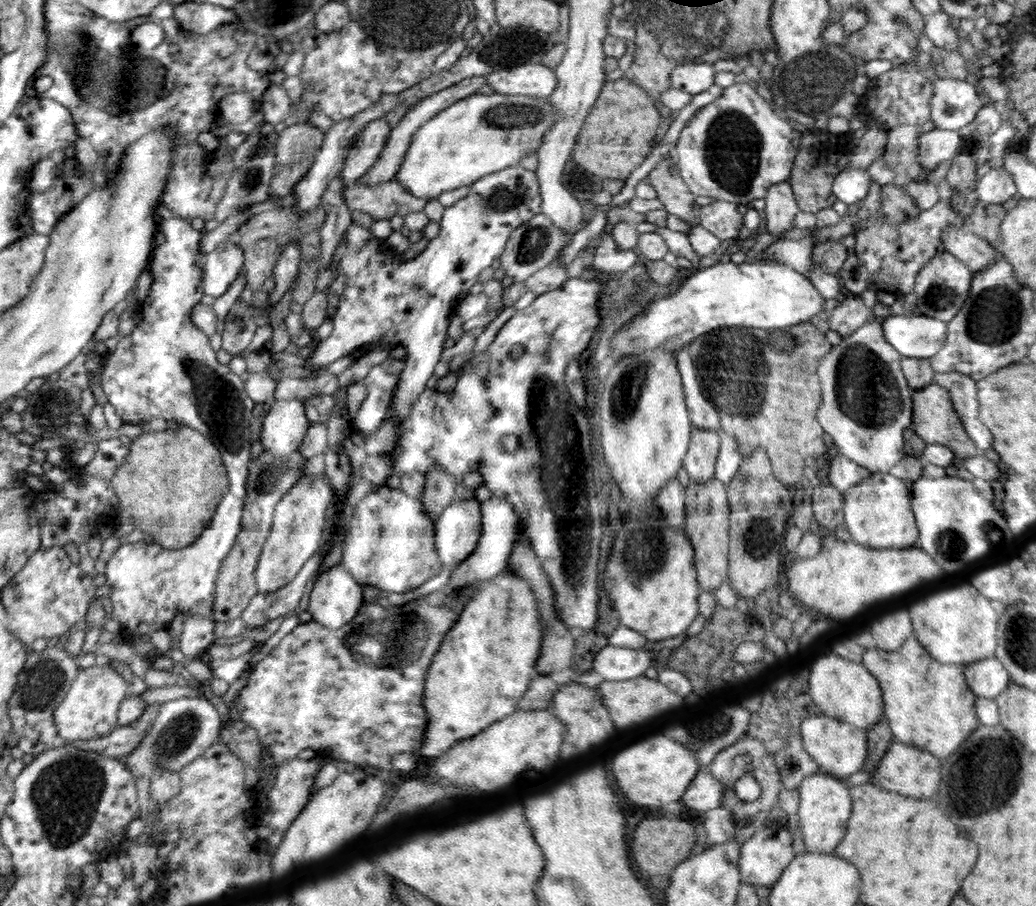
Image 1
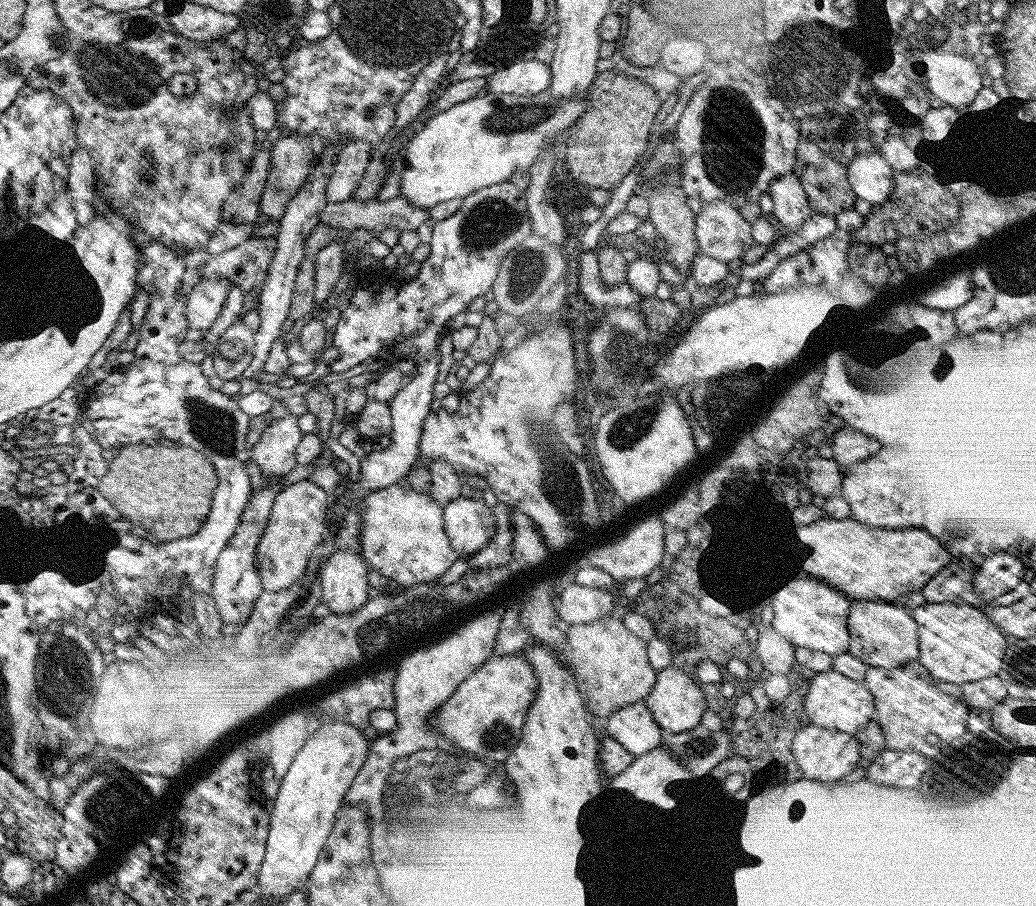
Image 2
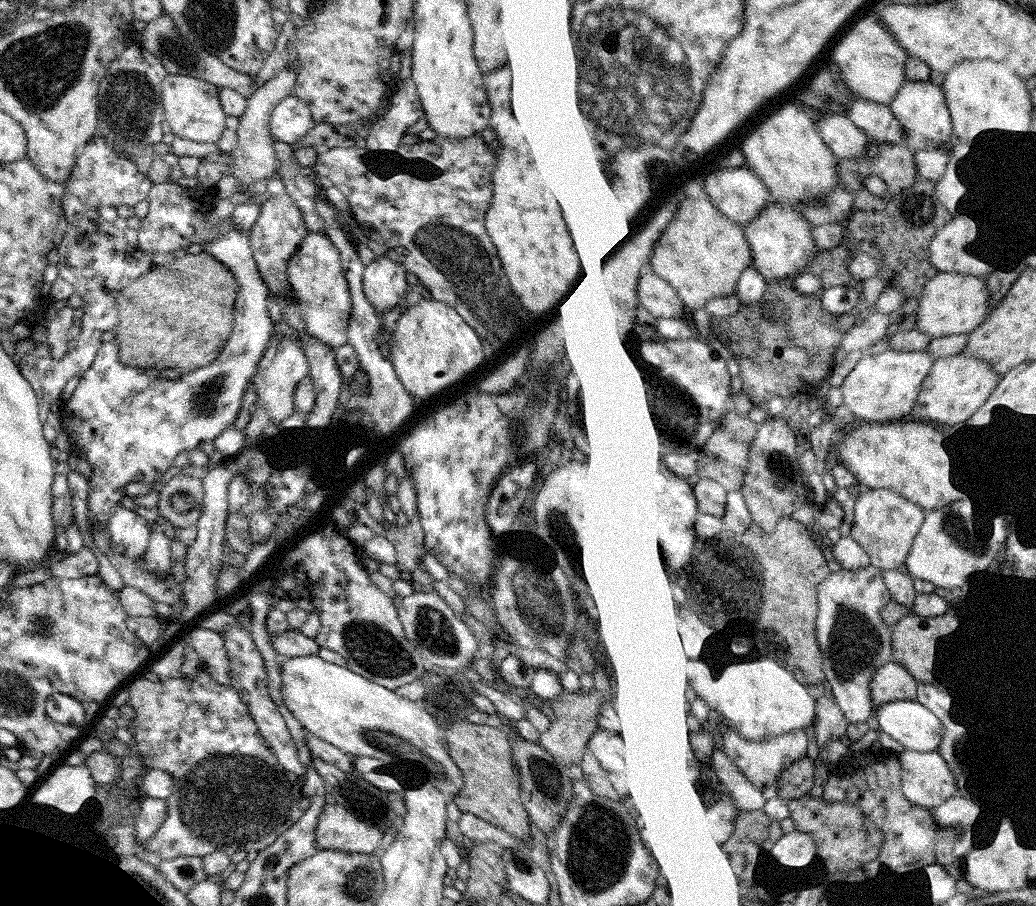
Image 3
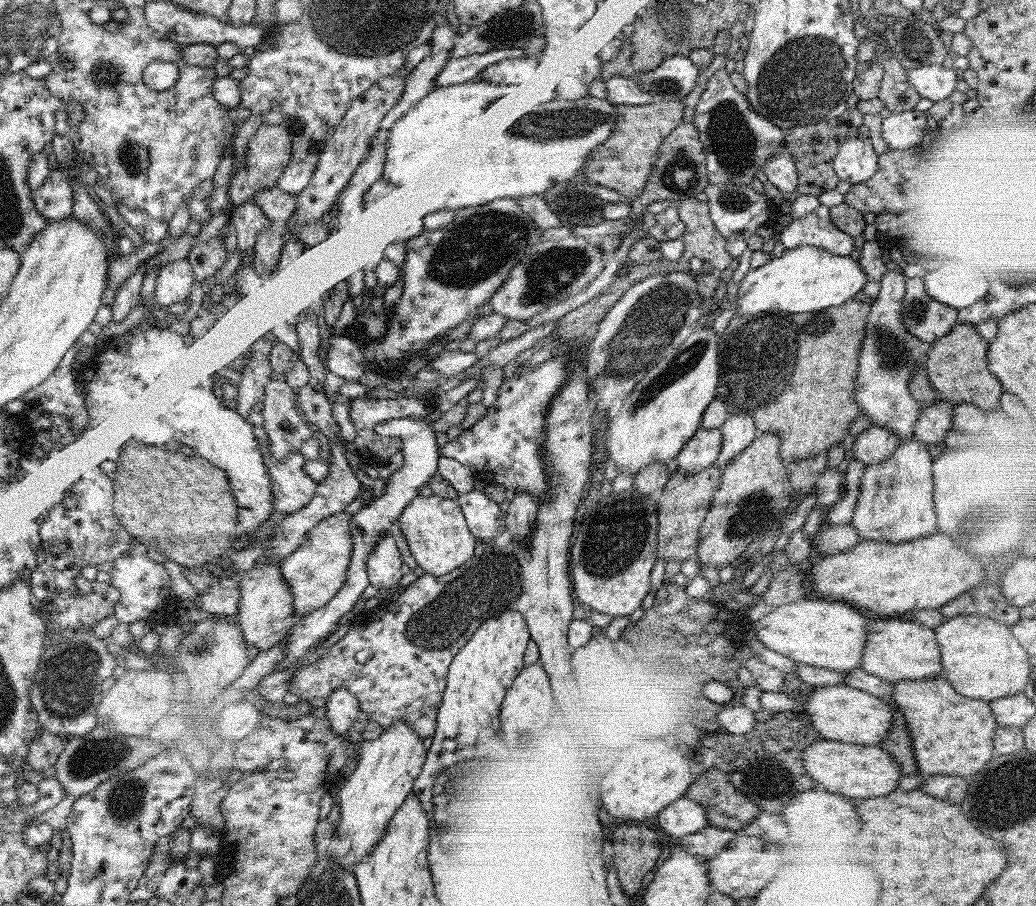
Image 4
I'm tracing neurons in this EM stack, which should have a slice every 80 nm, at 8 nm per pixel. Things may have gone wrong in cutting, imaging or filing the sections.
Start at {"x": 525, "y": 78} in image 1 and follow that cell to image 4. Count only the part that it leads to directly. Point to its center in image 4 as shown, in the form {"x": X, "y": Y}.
{"x": 523, "y": 71}

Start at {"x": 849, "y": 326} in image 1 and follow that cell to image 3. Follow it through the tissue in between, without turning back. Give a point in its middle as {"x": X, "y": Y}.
{"x": 829, "y": 721}

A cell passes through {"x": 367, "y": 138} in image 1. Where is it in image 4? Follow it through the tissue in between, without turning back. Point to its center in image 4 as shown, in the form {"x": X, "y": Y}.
{"x": 297, "y": 176}

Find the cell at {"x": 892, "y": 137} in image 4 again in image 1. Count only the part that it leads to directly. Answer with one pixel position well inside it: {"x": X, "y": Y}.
{"x": 934, "y": 146}

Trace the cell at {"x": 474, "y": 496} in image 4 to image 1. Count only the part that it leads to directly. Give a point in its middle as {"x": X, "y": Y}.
{"x": 460, "y": 531}

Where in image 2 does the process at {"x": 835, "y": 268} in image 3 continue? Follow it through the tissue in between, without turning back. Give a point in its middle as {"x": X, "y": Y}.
{"x": 672, "y": 608}

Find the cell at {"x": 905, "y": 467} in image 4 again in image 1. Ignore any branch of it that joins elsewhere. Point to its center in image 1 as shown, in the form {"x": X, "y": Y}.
{"x": 882, "y": 514}

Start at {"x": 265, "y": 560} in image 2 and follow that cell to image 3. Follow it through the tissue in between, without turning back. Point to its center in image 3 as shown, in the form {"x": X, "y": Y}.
{"x": 324, "y": 294}

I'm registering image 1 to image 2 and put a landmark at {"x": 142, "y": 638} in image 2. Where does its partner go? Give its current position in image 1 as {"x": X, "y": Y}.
{"x": 124, "y": 645}

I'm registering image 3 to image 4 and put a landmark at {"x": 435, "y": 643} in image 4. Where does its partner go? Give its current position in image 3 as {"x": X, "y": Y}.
{"x": 459, "y": 236}

